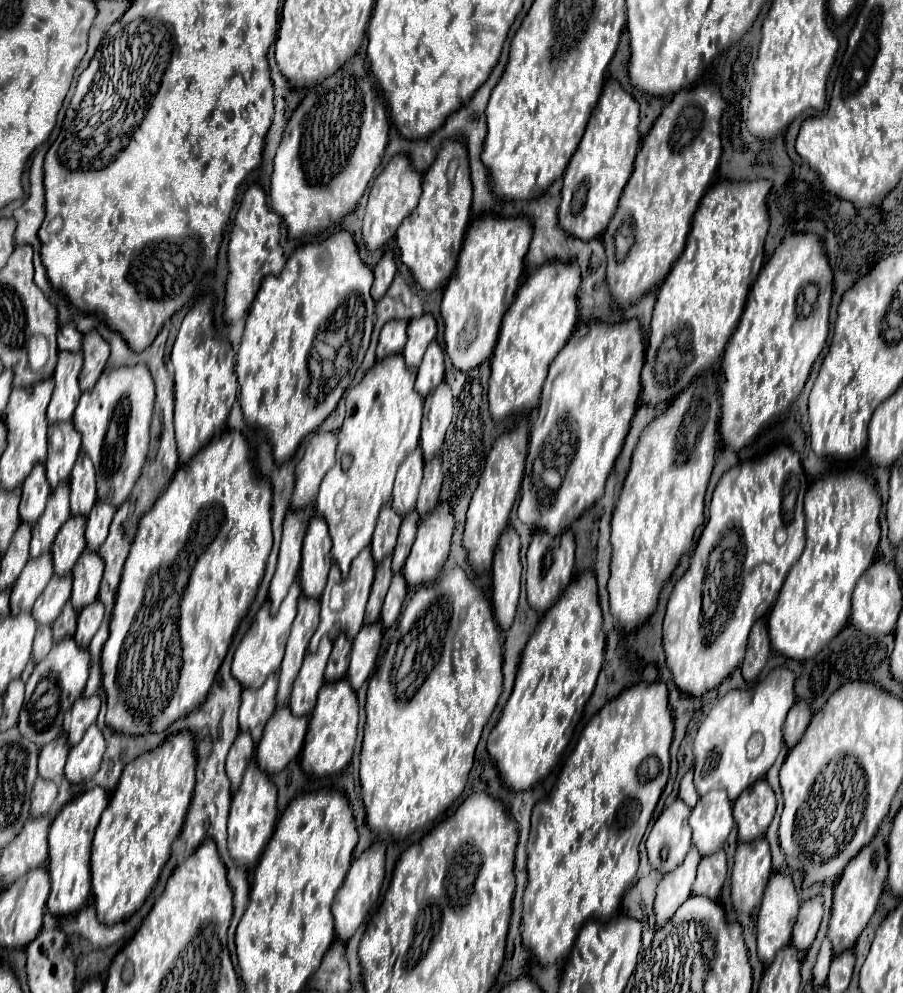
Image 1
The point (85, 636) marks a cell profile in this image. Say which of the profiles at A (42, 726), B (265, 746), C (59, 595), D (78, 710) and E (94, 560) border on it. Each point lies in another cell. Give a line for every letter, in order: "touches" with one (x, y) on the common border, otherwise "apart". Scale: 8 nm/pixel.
A: touches (78, 644)
B: apart
C: apart
D: apart
E: touches (87, 605)

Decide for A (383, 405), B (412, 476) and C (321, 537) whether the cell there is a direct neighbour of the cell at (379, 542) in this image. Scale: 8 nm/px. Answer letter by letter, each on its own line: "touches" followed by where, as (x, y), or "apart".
A: touches (376, 522)
B: touches (394, 510)
C: apart

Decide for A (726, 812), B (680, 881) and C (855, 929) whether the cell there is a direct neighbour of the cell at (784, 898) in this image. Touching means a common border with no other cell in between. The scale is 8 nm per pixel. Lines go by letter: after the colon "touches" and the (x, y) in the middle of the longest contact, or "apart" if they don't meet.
A: apart
B: apart
C: apart

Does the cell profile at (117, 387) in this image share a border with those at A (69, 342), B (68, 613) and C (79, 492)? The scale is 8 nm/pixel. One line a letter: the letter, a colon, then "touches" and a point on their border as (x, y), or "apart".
A: apart
B: apart
C: touches (95, 484)

